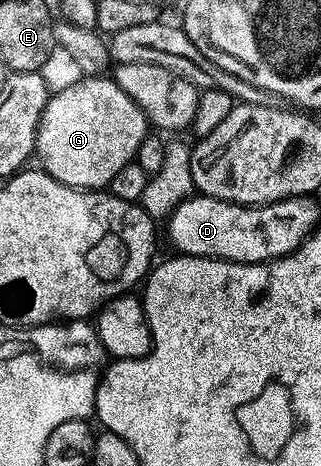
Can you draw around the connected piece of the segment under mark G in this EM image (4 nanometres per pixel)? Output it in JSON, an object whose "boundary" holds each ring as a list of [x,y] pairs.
{"boundary":[[[90,78],[90,79],[77,79],[67,86],[65,89],[56,90],[50,96],[49,101],[45,105],[45,109],[41,112],[41,117],[37,120],[37,138],[35,140],[35,157],[39,162],[40,168],[48,173],[59,183],[66,185],[71,189],[84,189],[86,191],[101,191],[104,190],[111,183],[111,179],[123,168],[124,165],[130,164],[134,160],[133,157],[137,153],[137,148],[141,145],[141,140],[145,137],[145,129],[147,130],[147,122],[145,117],[142,116],[139,109],[130,98],[120,89],[113,79],[104,78]]]}

